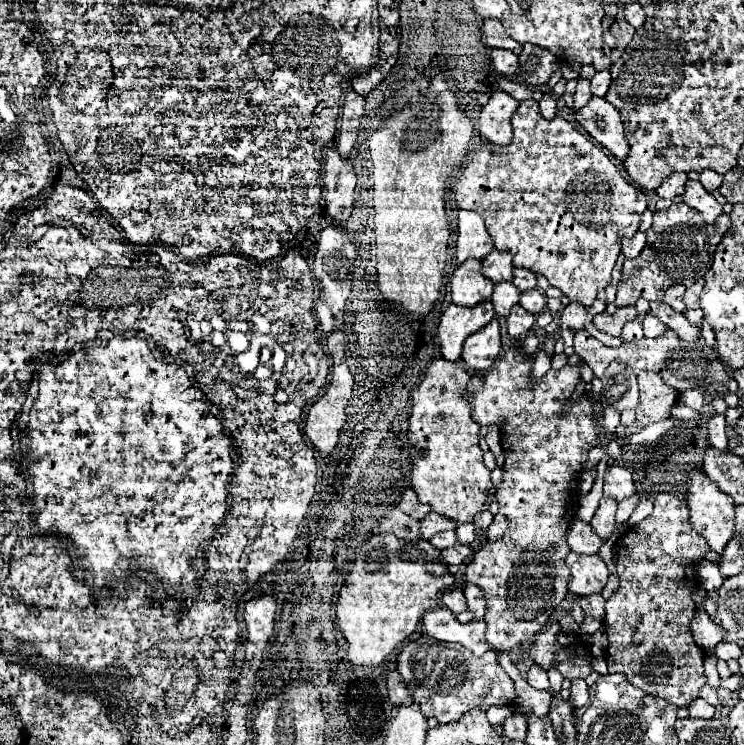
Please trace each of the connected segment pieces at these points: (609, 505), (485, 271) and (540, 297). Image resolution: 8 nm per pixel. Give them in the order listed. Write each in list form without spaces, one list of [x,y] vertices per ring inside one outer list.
[[[602,497],[600,499],[600,507],[596,509],[590,525],[594,527],[594,531],[606,539],[608,533],[614,531],[614,525],[616,525],[616,519],[614,519],[614,513],[616,513],[616,501],[614,499],[608,499],[608,497]]]
[[[492,251],[486,259],[482,259],[482,275],[488,277],[492,283],[512,281],[512,255],[504,251]]]
[[[530,289],[530,291],[524,291],[520,295],[520,305],[534,315],[538,315],[546,309],[546,301],[548,301],[548,297],[538,289]]]

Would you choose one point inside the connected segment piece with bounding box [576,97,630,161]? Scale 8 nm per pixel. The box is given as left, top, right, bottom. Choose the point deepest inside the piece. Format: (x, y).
(599, 118)

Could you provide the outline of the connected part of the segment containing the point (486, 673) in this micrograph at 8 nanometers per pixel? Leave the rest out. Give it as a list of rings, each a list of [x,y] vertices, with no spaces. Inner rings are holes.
[[[418,637],[402,647],[398,655],[398,671],[404,683],[408,683],[414,701],[420,703],[424,715],[434,717],[440,723],[454,723],[474,707],[486,711],[492,705],[512,705],[516,699],[514,681],[500,667],[494,651],[486,651],[482,657],[476,657],[472,651],[456,647],[454,643]]]

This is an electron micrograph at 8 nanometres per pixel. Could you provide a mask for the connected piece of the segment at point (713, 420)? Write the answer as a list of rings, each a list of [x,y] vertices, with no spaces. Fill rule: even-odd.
[[[714,413],[710,419],[708,419],[708,441],[712,447],[720,449],[720,451],[728,451],[728,439],[724,435],[724,427],[726,427],[726,421],[724,421],[724,415],[718,415]]]

